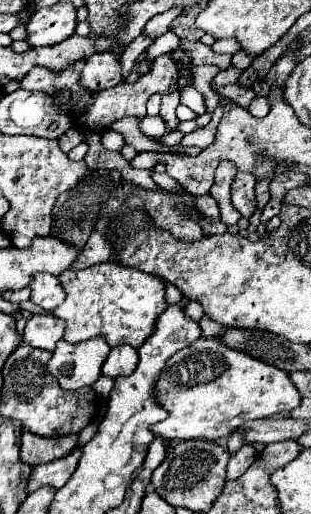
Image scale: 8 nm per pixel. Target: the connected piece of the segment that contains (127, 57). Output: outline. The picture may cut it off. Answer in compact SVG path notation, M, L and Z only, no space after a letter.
M141 34L135 38L133 42L128 45L128 47L126 47L125 51L121 55L123 80L126 80L127 76L130 74L132 70L131 68L133 67L136 58L152 43L153 39L145 36L144 34Z

